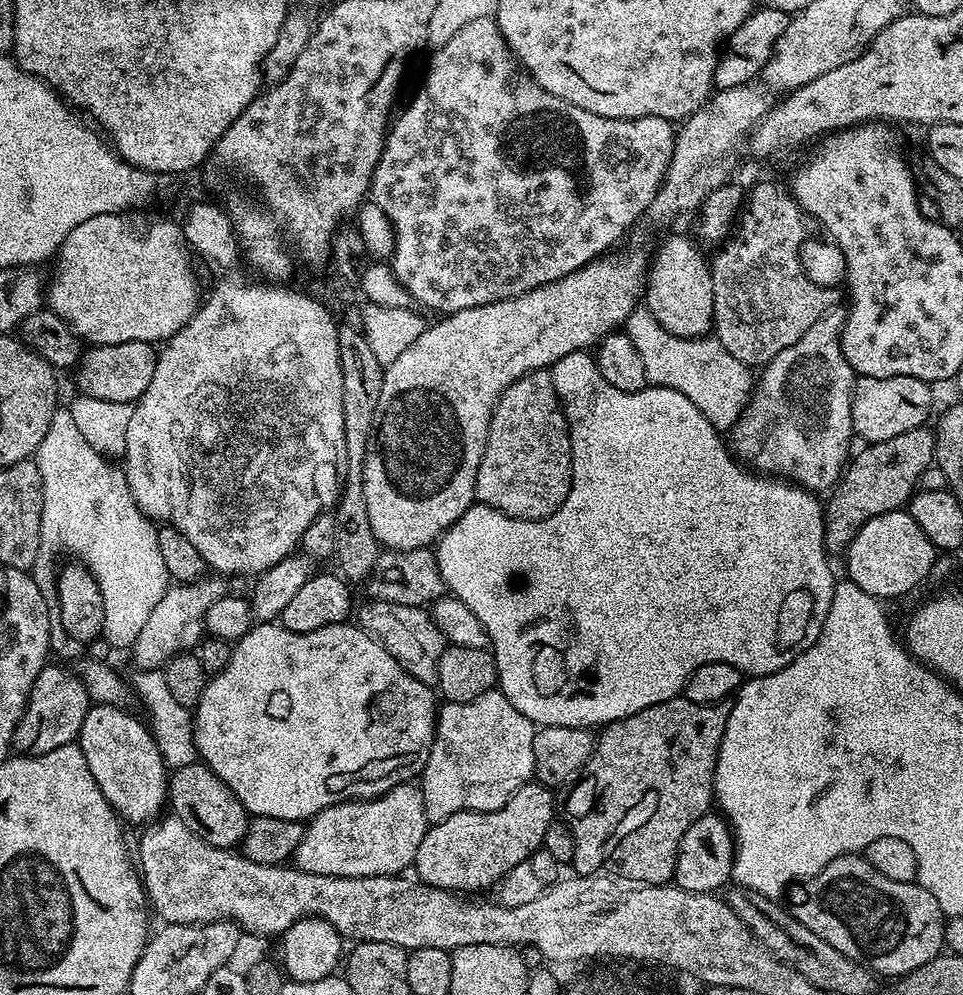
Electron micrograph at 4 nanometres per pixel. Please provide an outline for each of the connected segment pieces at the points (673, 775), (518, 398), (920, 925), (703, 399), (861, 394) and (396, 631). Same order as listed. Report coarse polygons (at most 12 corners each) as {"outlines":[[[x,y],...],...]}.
{"outlines":[[[731,703],[603,725],[567,785],[579,875],[666,884]],[[552,373],[492,412],[476,500],[515,520],[558,511],[572,440]],[[860,854],[786,893],[791,916],[881,977],[941,955],[946,917]],[[646,306],[622,328],[649,385],[731,430],[754,372],[711,335],[670,334]],[[857,376],[852,431],[868,444],[925,427],[927,380]],[[359,605],[358,627],[432,686],[446,641],[431,611]]]}

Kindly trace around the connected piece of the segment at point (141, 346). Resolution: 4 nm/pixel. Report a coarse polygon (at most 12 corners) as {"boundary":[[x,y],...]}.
{"boundary":[[146,342],[97,344],[74,372],[90,398],[131,405],[154,378]]}

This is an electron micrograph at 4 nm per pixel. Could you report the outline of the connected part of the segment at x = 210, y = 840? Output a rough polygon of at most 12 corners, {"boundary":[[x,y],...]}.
{"boundary":[[197,762],[168,777],[171,815],[202,842],[235,849],[250,813]]}

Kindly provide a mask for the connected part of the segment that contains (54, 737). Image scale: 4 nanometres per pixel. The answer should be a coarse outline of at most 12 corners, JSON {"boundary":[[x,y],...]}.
{"boundary":[[44,665],[12,735],[22,756],[73,743],[90,701],[79,675]]}

